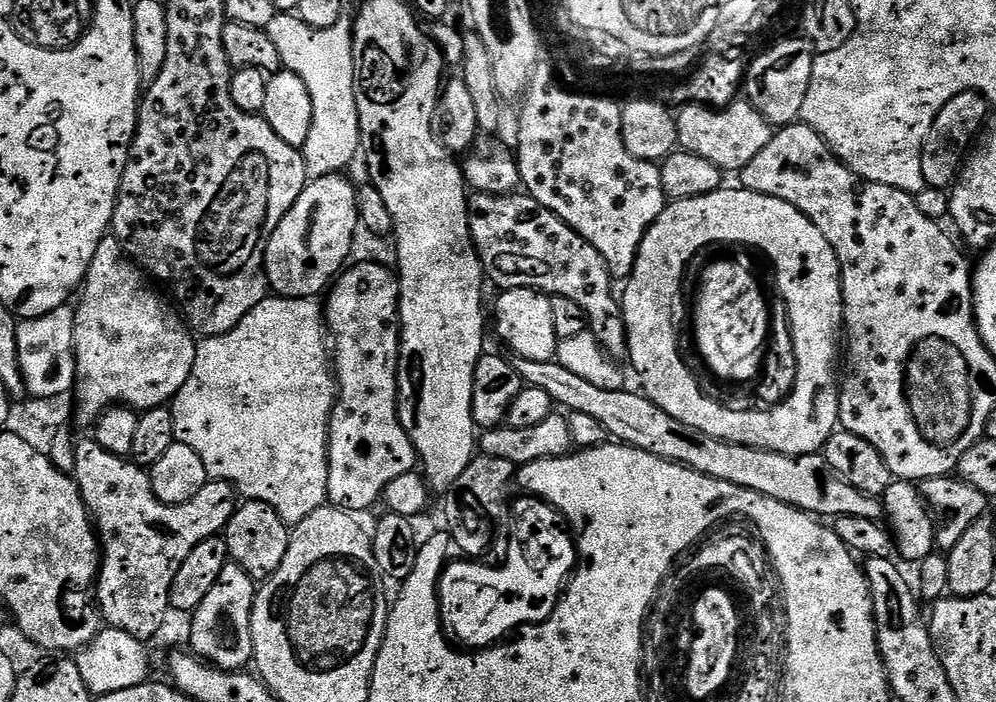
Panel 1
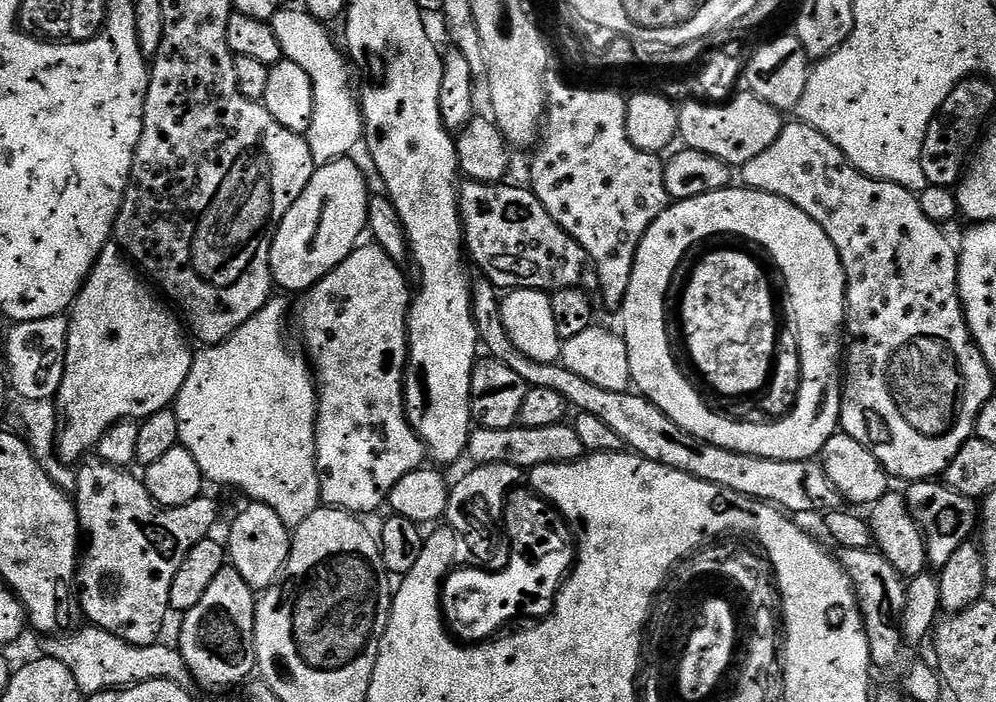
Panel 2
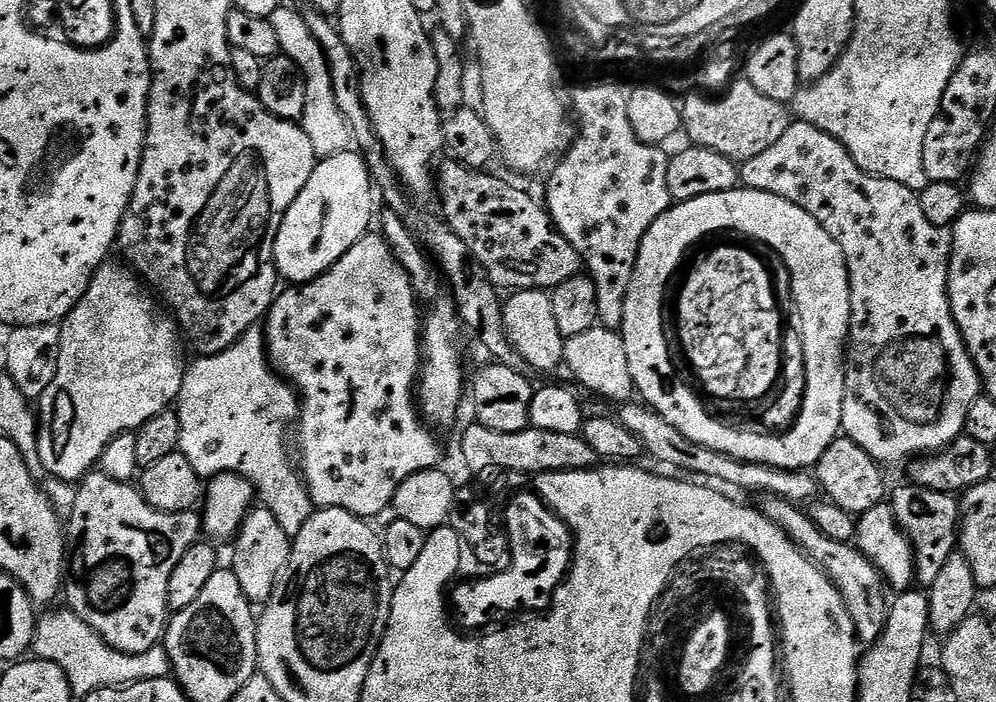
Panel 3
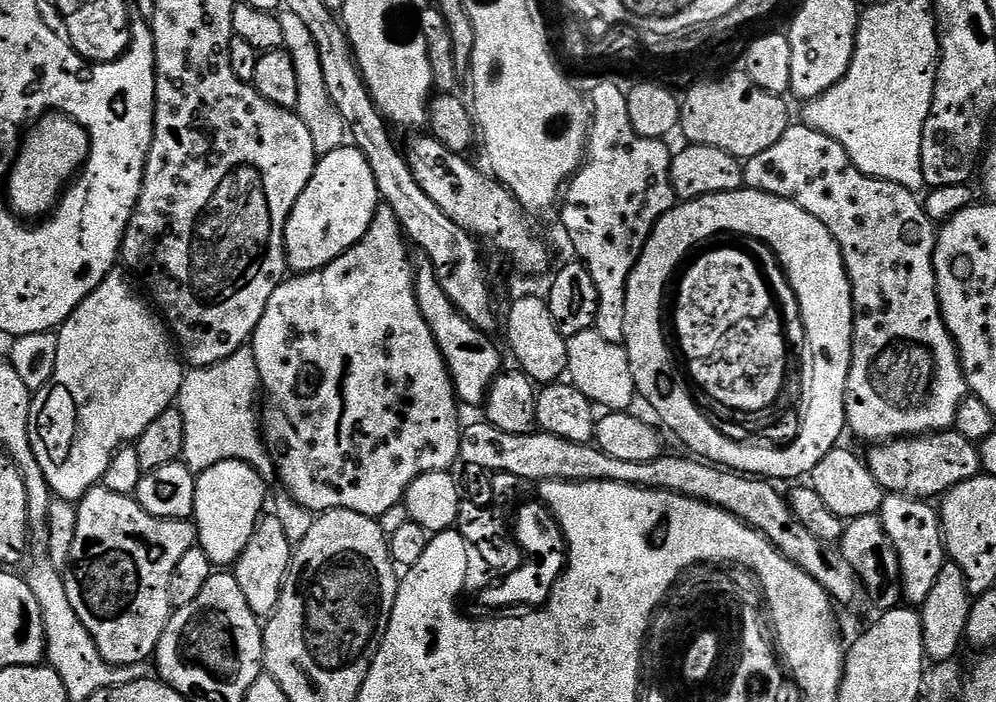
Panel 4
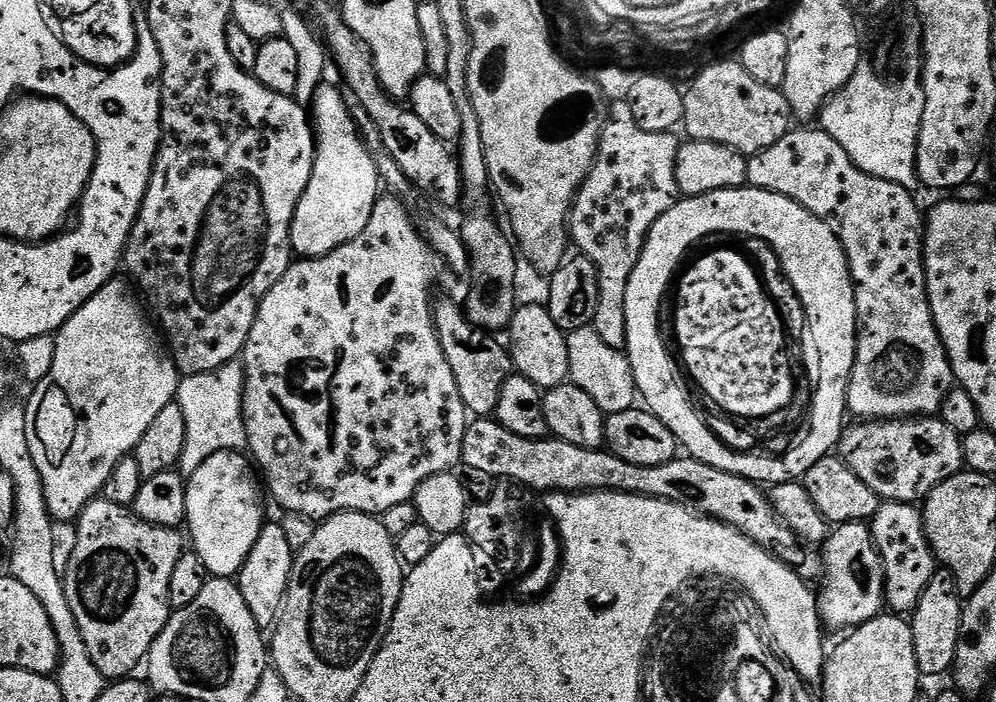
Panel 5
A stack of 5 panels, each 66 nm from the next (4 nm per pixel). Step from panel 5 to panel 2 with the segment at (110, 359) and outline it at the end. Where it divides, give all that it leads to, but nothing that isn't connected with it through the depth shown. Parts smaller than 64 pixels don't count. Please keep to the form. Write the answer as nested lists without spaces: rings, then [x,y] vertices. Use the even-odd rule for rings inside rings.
[[[110,242],[96,259],[92,273],[84,281],[76,303],[70,309],[67,317],[65,372],[54,397],[56,452],[64,460],[79,461],[87,457],[95,449],[102,434],[106,434],[106,430],[110,430],[110,426],[118,421],[139,422],[146,419],[150,411],[148,396],[174,398],[180,393],[182,382],[186,382],[190,374],[194,352],[193,349],[188,349],[188,344],[184,341],[185,325],[176,321],[177,313],[155,291],[152,293],[140,281],[139,275],[141,273],[122,255],[120,245]]]

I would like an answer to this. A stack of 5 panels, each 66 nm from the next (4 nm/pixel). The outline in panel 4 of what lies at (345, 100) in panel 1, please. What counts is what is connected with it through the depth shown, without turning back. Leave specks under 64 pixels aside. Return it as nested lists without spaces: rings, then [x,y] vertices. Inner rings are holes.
[[[286,10],[281,11],[279,17],[282,22],[283,51],[290,54],[294,70],[298,74],[298,102],[294,111],[302,118],[306,130],[310,130],[310,138],[314,138],[317,157],[322,157],[345,147],[346,129],[342,122],[342,114],[338,114],[334,102],[330,102],[330,94],[326,94],[326,78],[322,78],[322,62],[318,62],[318,46],[314,46],[310,30],[306,30],[306,25]]]

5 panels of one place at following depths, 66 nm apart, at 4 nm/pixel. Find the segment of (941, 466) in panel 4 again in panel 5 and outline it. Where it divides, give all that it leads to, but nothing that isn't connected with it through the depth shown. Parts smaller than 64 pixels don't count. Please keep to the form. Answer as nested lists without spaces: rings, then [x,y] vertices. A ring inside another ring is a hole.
[[[939,415],[852,423],[840,435],[838,455],[881,501],[919,505],[934,486],[965,471],[962,438]]]

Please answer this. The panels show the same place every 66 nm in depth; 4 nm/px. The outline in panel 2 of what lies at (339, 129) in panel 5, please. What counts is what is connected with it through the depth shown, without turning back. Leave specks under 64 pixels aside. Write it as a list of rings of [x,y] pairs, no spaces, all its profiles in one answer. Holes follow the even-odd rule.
[[[345,158],[319,165],[306,190],[302,190],[302,194],[296,196],[294,203],[286,210],[282,222],[272,233],[270,266],[272,282],[277,289],[285,288],[288,292],[307,293],[309,288],[326,278],[326,274],[335,270],[361,243],[360,235],[365,235],[368,226],[370,191],[368,192],[368,184],[364,181],[363,170],[354,161],[355,159]]]

